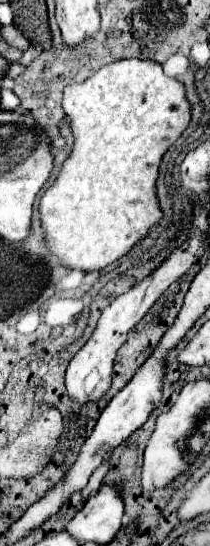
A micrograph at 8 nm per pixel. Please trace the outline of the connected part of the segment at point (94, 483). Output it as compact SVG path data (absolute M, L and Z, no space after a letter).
M105 455L103 457L103 463L101 463L101 467L95 471L95 475L89 479L89 485L83 489L83 499L87 499L93 491L97 491L101 485L103 485L103 477L105 477L105 473L107 473L107 469L109 469L109 465L107 465L107 461L109 461L109 455Z

